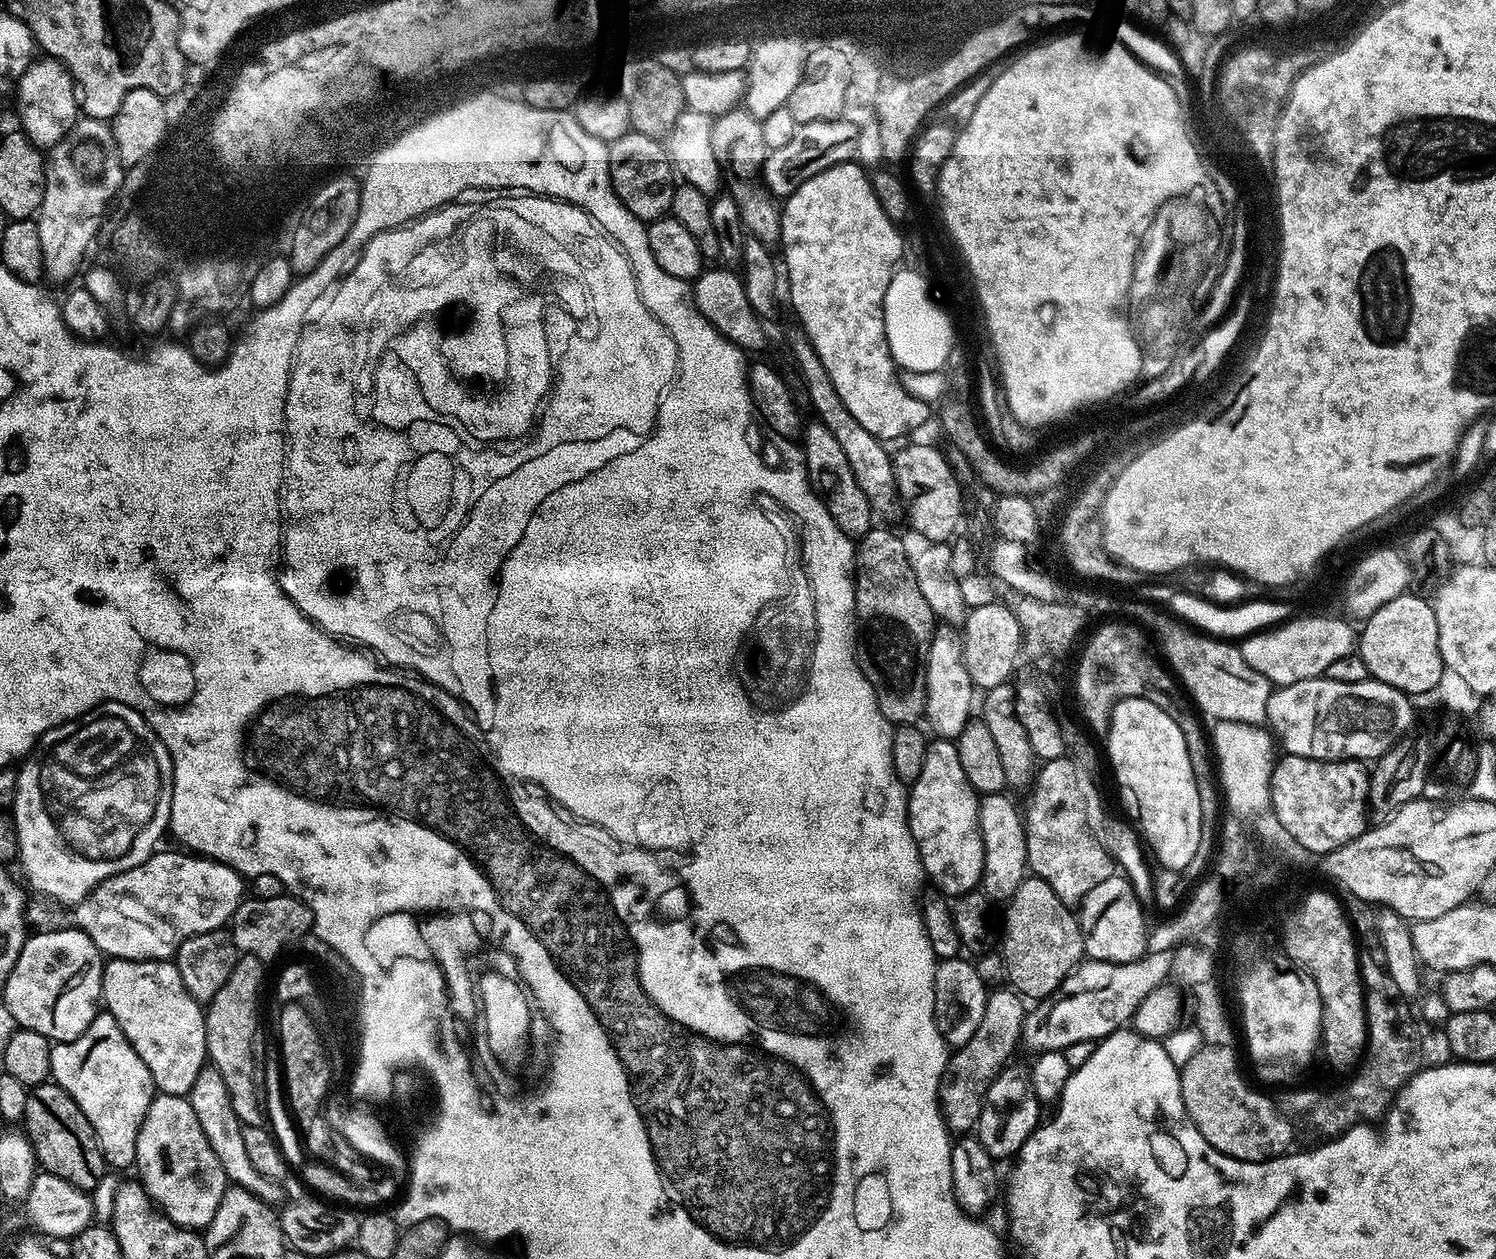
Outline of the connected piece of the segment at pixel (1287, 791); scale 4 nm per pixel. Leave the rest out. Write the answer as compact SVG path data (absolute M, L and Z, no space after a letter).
M1281 755L1272 770L1273 810L1278 822L1306 850L1313 854L1333 852L1366 831L1368 778L1369 773L1359 760L1311 760Z

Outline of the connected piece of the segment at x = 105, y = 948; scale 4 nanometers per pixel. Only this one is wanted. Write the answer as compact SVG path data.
M182 850L151 854L137 867L104 879L80 904L75 905L75 925L86 933L100 952L118 960L171 959L182 942L194 934L219 931L243 903L245 879L228 864Z

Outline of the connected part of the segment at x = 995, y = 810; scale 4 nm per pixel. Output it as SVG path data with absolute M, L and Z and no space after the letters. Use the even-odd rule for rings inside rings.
M990 792L979 797L980 833L984 839L984 876L979 887L989 901L1007 902L1016 893L1029 871L1026 840L1024 838L1024 817L1021 809L1016 809L1014 801L1004 792Z

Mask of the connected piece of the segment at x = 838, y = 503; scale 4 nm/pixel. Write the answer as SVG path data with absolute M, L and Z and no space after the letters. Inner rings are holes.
M813 422L804 432L802 451L812 491L826 497L828 513L838 526L838 530L842 530L849 538L862 538L866 533L871 532L874 527L872 521L874 510L866 494L862 494L858 482L854 482L854 470L850 470L850 462L846 462L846 454L842 446L838 446L838 438L830 434L825 424Z

